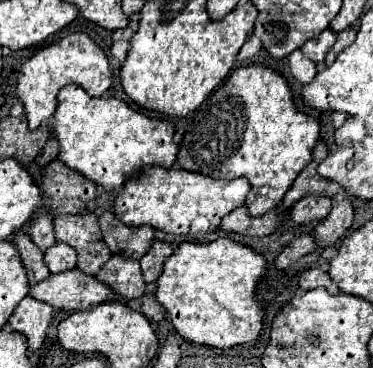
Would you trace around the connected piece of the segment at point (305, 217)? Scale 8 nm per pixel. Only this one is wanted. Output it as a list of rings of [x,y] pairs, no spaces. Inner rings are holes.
[[[304,196],[292,206],[292,220],[296,224],[306,224],[314,220],[322,220],[332,208],[332,200],[326,196]]]

